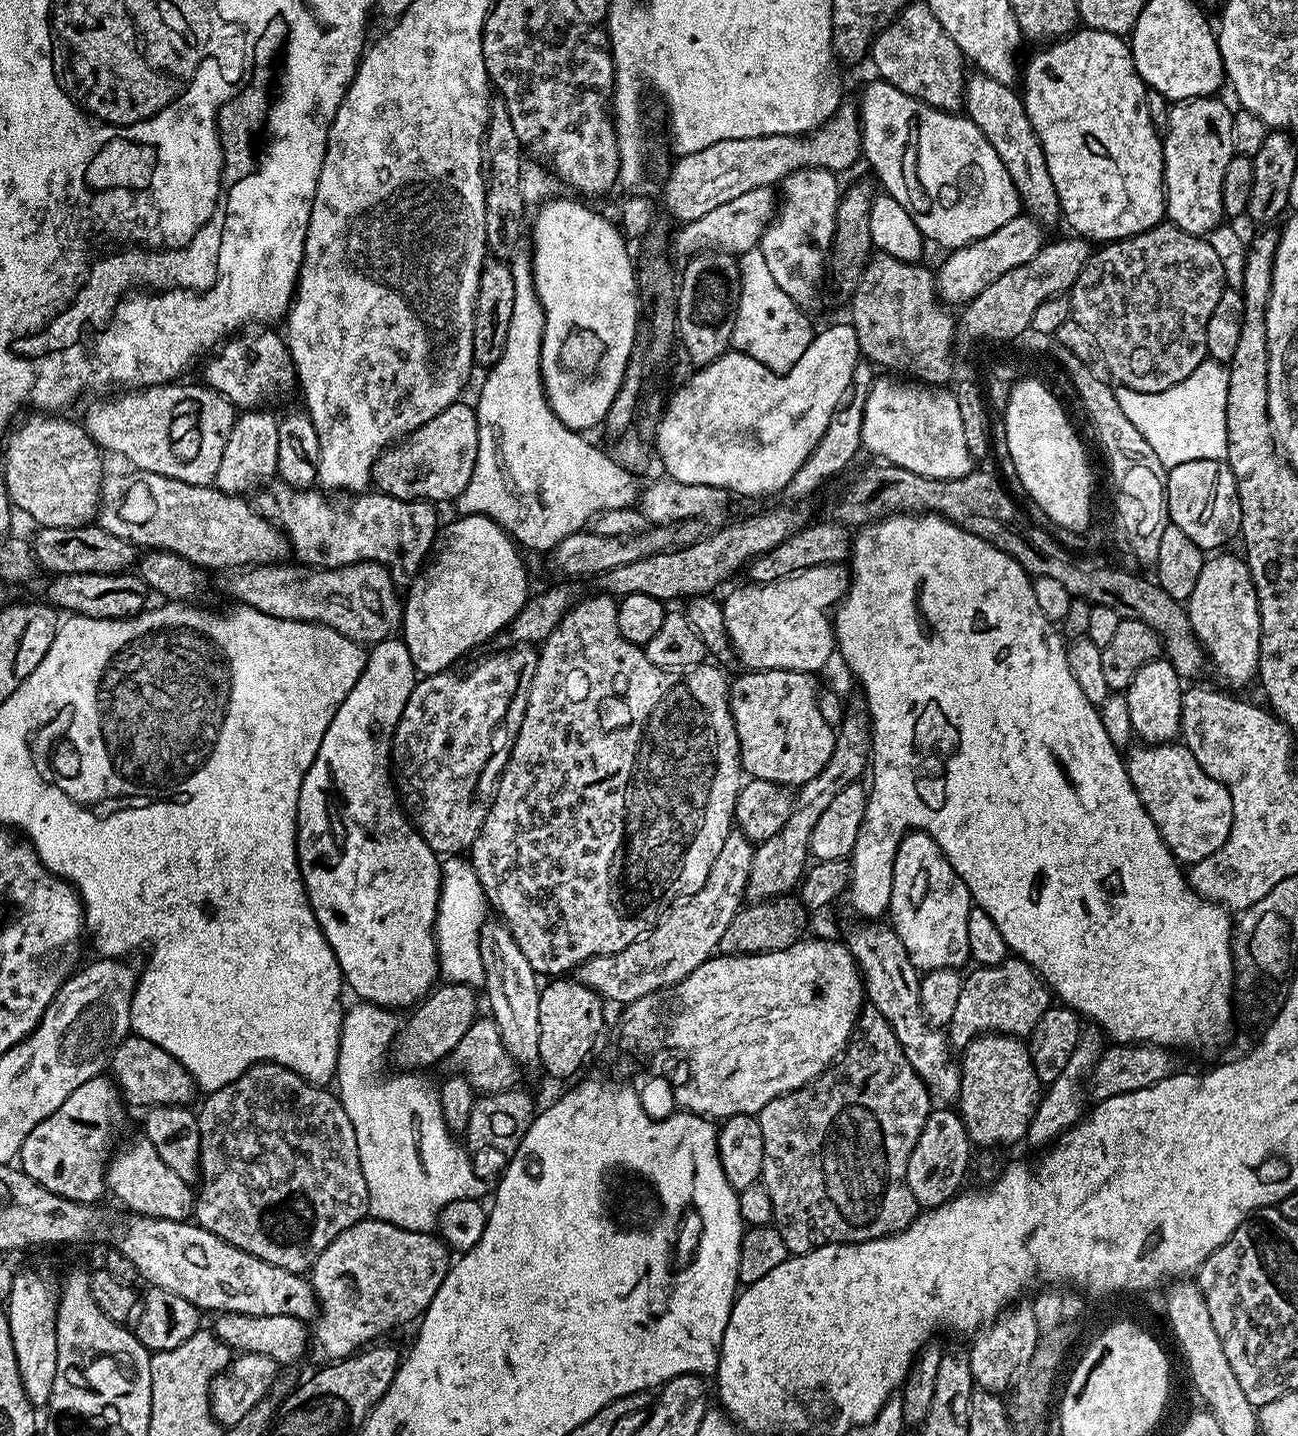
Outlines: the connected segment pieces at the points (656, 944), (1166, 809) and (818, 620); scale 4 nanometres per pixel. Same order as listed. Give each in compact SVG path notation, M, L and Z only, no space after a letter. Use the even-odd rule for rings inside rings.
M734 830L723 843L722 851L711 866L710 875L700 890L684 901L674 904L664 919L648 935L641 936L630 946L614 954L595 956L581 964L576 970L576 978L581 984L594 989L605 1001L613 1000L617 1006L623 1006L633 1004L638 998L657 992L659 988L671 988L673 984L689 976L698 966L702 966L704 960L717 951L719 939L740 911L748 889L754 853L753 843L746 839L742 832Z
M1183 742L1139 747L1126 752L1128 773L1138 798L1142 798L1142 806L1146 806L1154 826L1158 826L1158 834L1181 865L1191 866L1202 862L1202 858L1210 858L1230 838L1234 818L1230 790L1198 766L1198 758L1190 754Z
M823 564L795 572L769 584L749 583L748 588L736 588L722 600L725 626L733 653L748 670L794 670L819 673L819 668L834 656L836 637L830 610L844 599L850 583L850 572L844 564Z

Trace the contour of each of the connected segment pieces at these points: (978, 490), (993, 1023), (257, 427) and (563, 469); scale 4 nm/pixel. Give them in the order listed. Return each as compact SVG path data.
M876 462L873 468L864 468L848 485L844 488L844 493L832 504L831 519L837 524L845 526L867 526L874 524L885 516L895 516L897 514L935 514L956 524L962 530L990 542L1002 554L1014 558L1018 566L1022 566L1029 576L1035 578L1055 578L1057 582L1062 582L1066 590L1077 600L1086 600L1091 605L1106 606L1114 610L1121 620L1132 619L1145 624L1152 629L1163 641L1163 655L1174 666L1174 670L1185 681L1192 680L1203 668L1206 668L1206 657L1204 647L1198 642L1194 630L1190 626L1188 609L1181 601L1170 598L1166 590L1162 590L1160 585L1151 579L1143 580L1140 576L1135 576L1132 572L1127 572L1124 568L1115 568L1112 564L1099 564L1096 560L1091 560L1088 556L1076 556L1075 551L1069 550L1057 542L1051 531L1039 528L1030 520L1027 513L1019 503L1012 501L1013 493L1005 488L1001 477L995 471L979 472L973 470L965 474L962 478L926 478L922 474L914 474L914 470L899 468L887 462Z
M1009 958L994 966L976 966L969 976L963 977L962 994L958 994L958 1003L954 1009L954 1018L946 1026L946 1037L953 1049L963 1050L968 1043L977 1036L985 1034L999 1034L1027 1038L1032 1035L1034 1026L1038 1026L1038 1018L1046 1014L1046 1010L1053 1003L1054 996L1044 979L1034 971L1029 964L1019 958Z
M262 408L243 411L231 428L218 466L215 487L228 495L241 495L251 493L273 479L278 462L278 424L279 419Z
M518 282L514 286L514 314L511 315L510 330L507 331L505 350L498 362L492 368L487 369L484 385L480 388L480 397L474 400L476 417L478 418L478 458L474 466L474 474L462 490L462 494L454 501L455 510L461 516L488 516L494 522L498 522L509 536L516 541L521 549L533 548L536 552L551 553L570 534L581 531L591 521L593 516L598 516L606 510L618 510L619 508L630 508L634 504L634 492L632 496L632 480L634 474L630 470L622 467L609 453L603 452L600 448L595 448L587 439L587 435L574 432L566 427L563 422L554 414L554 410L549 406L548 399L544 393L544 383L540 377L540 355L542 354L542 334L544 333L544 311L540 305L540 299L536 296L536 288L531 282Z

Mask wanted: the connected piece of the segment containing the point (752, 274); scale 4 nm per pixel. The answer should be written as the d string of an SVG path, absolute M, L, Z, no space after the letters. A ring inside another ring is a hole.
M758 246L743 253L737 264L740 282L733 315L731 347L762 362L771 372L784 375L805 353L806 346L812 341L814 327L807 318L808 314L778 286Z

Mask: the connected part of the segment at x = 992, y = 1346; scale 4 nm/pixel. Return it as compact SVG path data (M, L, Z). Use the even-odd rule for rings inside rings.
M1024 1302L1009 1307L973 1339L977 1340L970 1347L968 1361L977 1389L997 1394L1007 1393L1015 1385L1022 1370L1027 1369L1042 1335L1041 1321L1037 1309L1033 1308L1027 1308Z

